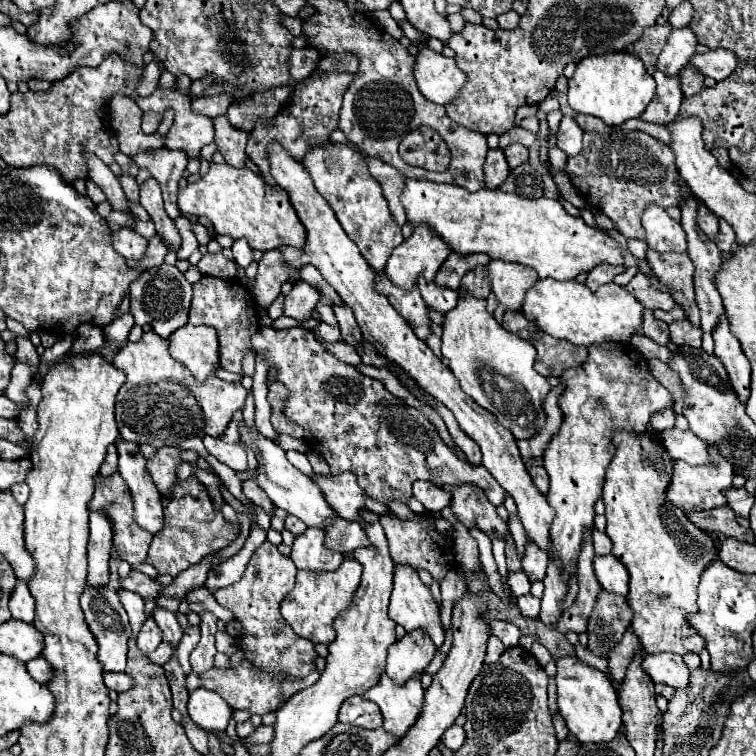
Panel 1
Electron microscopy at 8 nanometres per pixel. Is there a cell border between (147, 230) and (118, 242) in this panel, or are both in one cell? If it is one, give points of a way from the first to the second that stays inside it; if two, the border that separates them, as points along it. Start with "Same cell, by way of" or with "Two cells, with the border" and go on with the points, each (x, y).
Two cells, with the border (130, 227), (132, 230), (135, 230), (138, 234), (140, 234), (140, 236), (149, 239)

